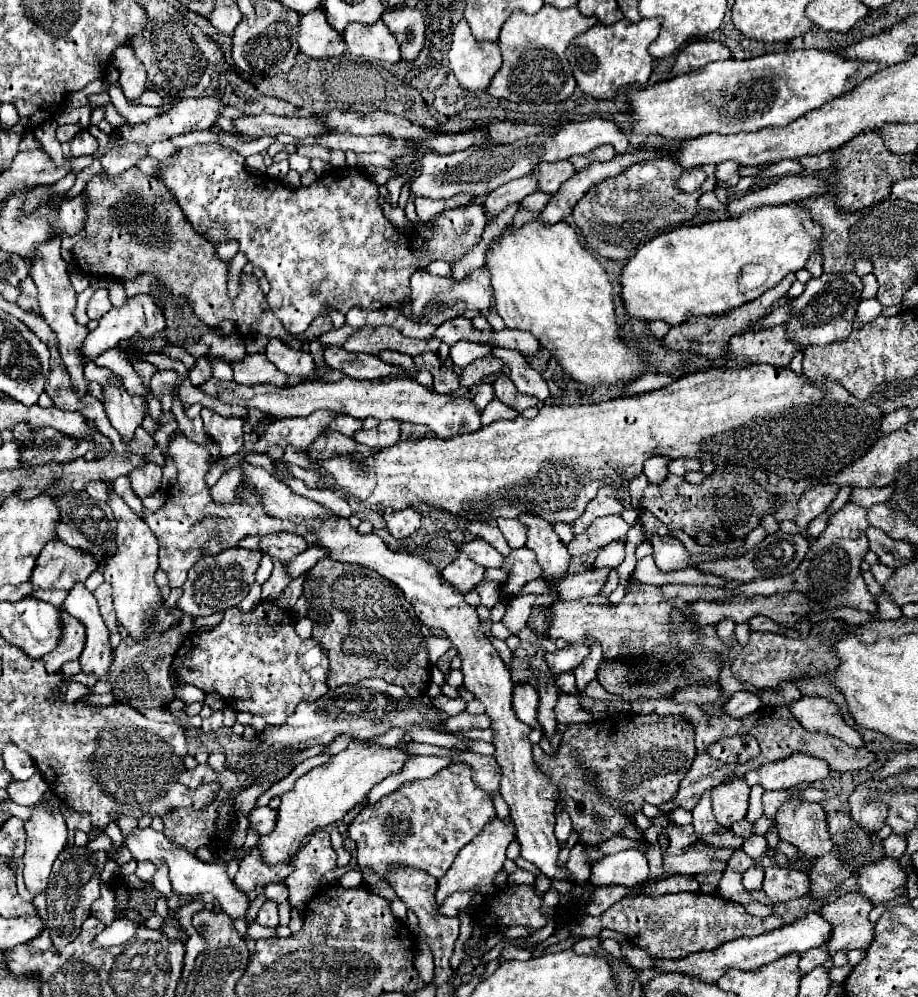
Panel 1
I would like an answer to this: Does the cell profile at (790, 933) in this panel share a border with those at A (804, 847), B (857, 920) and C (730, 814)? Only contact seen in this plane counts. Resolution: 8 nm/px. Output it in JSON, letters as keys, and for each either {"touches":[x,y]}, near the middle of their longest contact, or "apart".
{"A":"apart","B":{"touches":[829,925]},"C":"apart"}

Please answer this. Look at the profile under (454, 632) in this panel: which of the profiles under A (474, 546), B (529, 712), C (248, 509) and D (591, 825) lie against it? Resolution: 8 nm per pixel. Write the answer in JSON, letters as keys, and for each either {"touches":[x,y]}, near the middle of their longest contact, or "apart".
{"A":"apart","B":{"touches":[515,711]},"C":{"touches":[276,515]},"D":{"touches":[551,781]}}

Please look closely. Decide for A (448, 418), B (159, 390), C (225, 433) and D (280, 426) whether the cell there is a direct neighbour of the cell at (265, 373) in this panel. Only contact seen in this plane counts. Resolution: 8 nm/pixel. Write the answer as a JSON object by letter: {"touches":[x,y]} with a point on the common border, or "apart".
{"A":{"touches":[259,384]},"B":"apart","C":"apart","D":"apart"}

